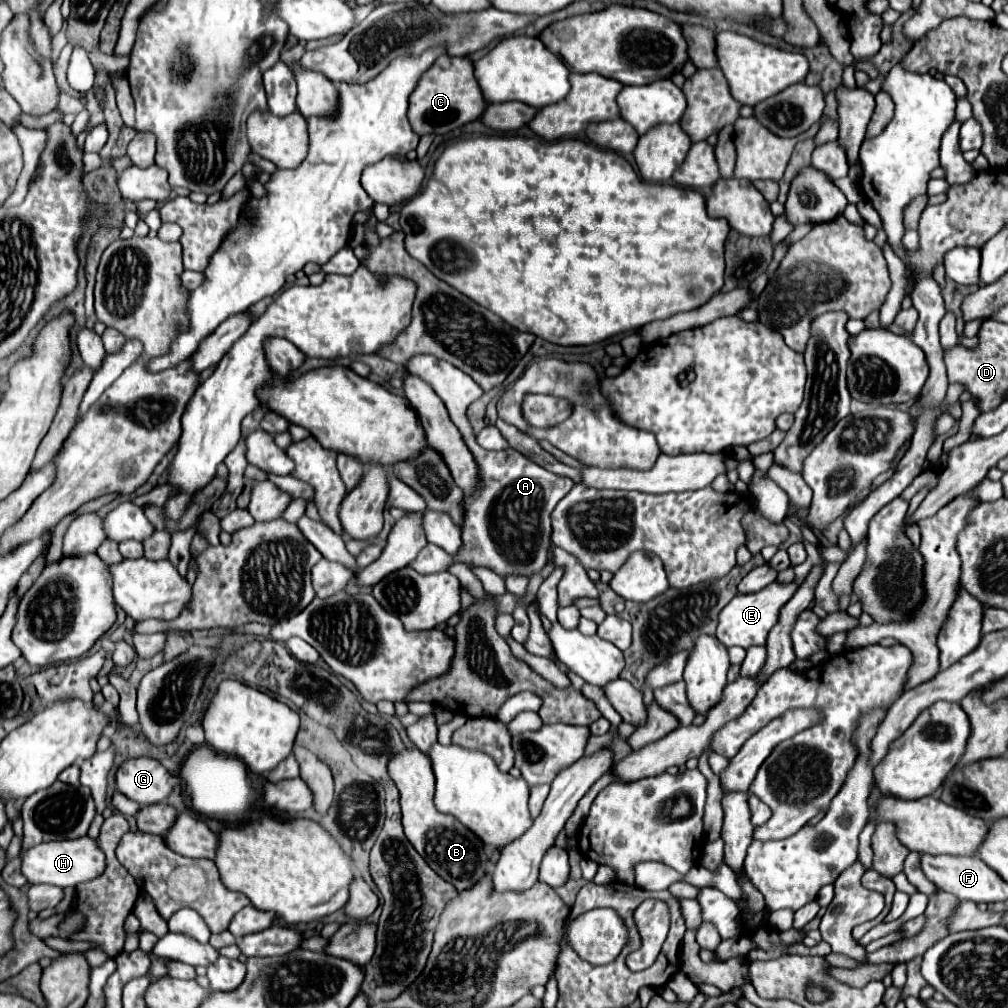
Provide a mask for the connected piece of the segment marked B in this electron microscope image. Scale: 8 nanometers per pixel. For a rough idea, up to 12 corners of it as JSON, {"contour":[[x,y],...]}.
{"contour":[[419,749],[389,761],[403,829],[429,867],[463,891],[489,865],[481,839],[433,805]]}

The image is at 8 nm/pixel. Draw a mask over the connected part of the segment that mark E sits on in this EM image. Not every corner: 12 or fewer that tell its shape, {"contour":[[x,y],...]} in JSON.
{"contour":[[797,583],[735,595],[721,611],[725,647],[765,645]]}

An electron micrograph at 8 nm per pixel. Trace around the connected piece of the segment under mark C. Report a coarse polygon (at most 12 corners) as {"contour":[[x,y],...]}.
{"contour":[[441,55],[409,97],[417,135],[445,135],[487,103],[467,57]]}

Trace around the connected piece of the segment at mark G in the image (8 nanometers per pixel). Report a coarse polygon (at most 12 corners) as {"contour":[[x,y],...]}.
{"contour":[[149,757],[125,759],[117,789],[139,805],[171,793],[167,769]]}

